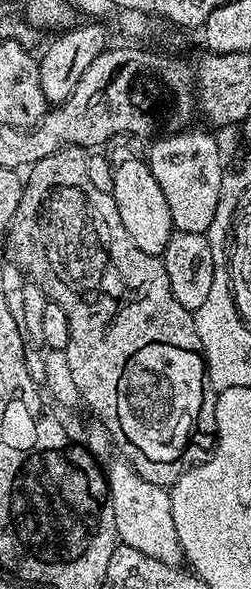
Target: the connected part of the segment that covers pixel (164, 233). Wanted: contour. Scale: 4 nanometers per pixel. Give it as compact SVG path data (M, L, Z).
M144 158L131 161L124 161L115 167L113 173L113 200L119 209L119 217L123 217L123 226L127 228L127 233L131 233L131 241L143 249L143 253L164 256L169 240L175 234L171 209L167 203L167 197L163 195L163 189L159 187L159 181L155 179L155 173L151 173L148 162Z

